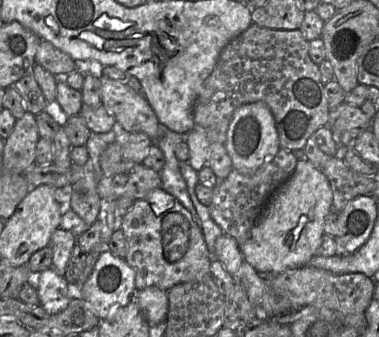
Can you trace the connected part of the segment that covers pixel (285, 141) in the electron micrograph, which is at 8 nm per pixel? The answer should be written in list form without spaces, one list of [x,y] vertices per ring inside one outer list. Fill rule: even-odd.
[[[252,23],[231,40],[196,100],[195,128],[203,130],[211,143],[225,144],[236,109],[255,102],[264,102],[269,107],[276,122],[279,145],[290,151],[304,149],[308,138],[327,125],[330,109],[319,65],[311,60],[309,41],[300,29],[269,29]]]

